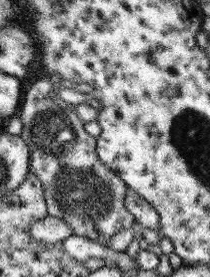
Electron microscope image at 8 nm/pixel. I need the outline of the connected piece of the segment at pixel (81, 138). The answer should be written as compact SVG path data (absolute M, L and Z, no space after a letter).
M47 77L36 80L26 91L16 113L22 123L19 138L28 148L29 173L44 189L44 205L49 216L64 221L74 236L107 244L110 236L129 228L135 221L123 204L127 187L98 161L95 138L82 129L84 122L77 114L53 104L48 94L55 87Z

